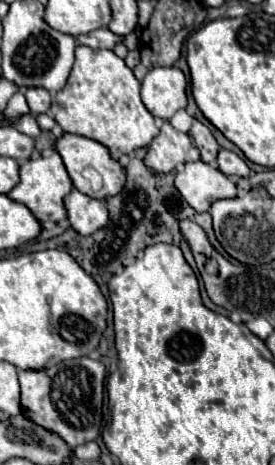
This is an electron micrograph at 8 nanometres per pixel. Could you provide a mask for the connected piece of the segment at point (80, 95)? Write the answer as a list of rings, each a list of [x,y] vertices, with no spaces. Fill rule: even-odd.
[[[77,47],[75,65],[67,79],[67,85],[53,95],[51,115],[65,133],[83,135],[105,145],[113,159],[129,155],[135,149],[143,149],[159,133],[153,115],[145,109],[139,97],[141,83],[121,57],[107,49]]]

